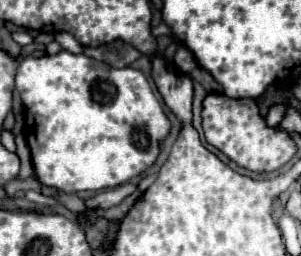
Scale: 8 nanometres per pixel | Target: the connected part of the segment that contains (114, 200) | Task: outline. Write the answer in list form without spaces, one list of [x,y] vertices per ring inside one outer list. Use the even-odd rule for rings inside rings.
[[[124,183],[124,185],[116,187],[116,189],[106,189],[106,191],[96,193],[94,197],[86,199],[86,205],[88,205],[90,209],[98,209],[98,207],[108,209],[108,207],[118,205],[124,197],[128,197],[128,195],[130,195],[130,193],[134,193],[136,189],[138,189],[138,187],[136,187],[136,183]]]

